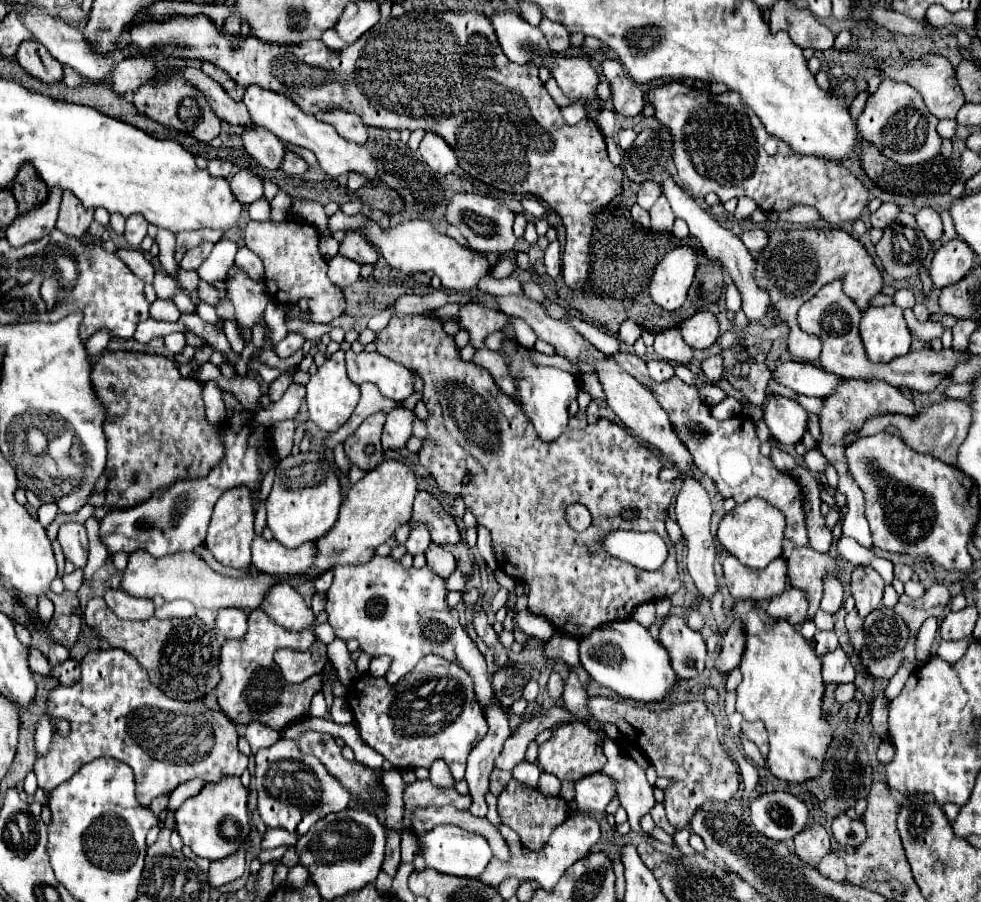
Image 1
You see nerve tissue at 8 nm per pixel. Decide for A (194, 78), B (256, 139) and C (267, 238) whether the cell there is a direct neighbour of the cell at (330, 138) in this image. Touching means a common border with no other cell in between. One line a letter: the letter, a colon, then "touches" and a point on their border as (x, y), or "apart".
A: touches (248, 112)
B: touches (272, 132)
C: apart

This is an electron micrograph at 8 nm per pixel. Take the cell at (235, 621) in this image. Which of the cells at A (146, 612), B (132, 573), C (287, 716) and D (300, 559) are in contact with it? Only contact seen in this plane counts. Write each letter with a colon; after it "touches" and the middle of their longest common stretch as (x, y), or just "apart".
A: apart
B: touches (234, 607)
C: touches (246, 627)
D: apart

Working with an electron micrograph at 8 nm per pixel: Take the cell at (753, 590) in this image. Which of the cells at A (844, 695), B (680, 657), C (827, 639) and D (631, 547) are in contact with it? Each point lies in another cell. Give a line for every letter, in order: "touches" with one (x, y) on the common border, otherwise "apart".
A: apart
B: apart
C: apart
D: apart

